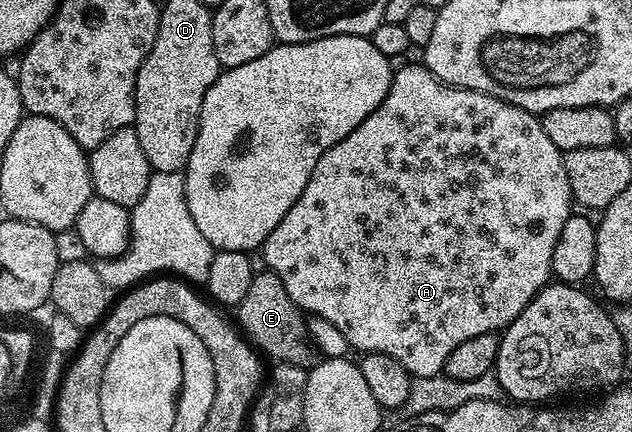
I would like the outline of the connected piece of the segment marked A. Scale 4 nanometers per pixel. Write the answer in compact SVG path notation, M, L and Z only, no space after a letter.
M404 64L401 67L401 70L399 67L393 73L392 83L382 100L382 104L378 104L378 108L374 108L374 112L370 112L370 116L366 116L366 120L362 120L362 124L358 124L358 128L354 128L354 132L350 132L350 136L338 140L338 144L334 144L329 150L322 152L318 164L314 164L314 172L310 172L310 180L306 180L306 188L302 188L302 196L298 196L298 200L294 200L294 208L290 208L290 212L286 212L286 216L282 216L278 228L274 228L274 232L270 232L270 236L264 242L262 247L262 253L264 253L263 265L267 269L273 270L278 276L278 280L282 280L282 284L286 284L286 292L290 292L290 300L294 300L296 306L309 315L317 314L322 321L329 322L354 349L360 350L359 352L364 354L394 356L394 360L398 360L398 364L405 366L416 378L429 378L443 371L446 356L450 356L450 352L454 352L454 348L458 348L458 344L463 344L465 340L470 340L473 336L503 331L504 327L510 325L520 315L522 308L526 308L526 304L530 304L530 300L534 300L536 293L543 286L549 285L550 279L553 277L554 244L558 244L558 235L562 233L562 224L566 224L566 220L574 213L574 199L570 180L566 176L564 154L550 140L550 136L546 136L546 128L542 128L540 118L537 115L530 113L529 110L518 108L506 100L498 100L486 92L448 86L444 82L439 82L424 65Z

